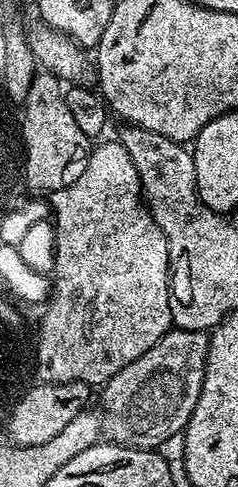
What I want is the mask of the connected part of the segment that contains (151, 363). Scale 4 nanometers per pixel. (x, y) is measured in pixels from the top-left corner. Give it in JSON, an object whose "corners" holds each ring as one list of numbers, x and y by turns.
{"corners":[[171,329,148,353,113,375,101,388,100,414,105,438,122,447,148,451,157,449,168,437,183,434,202,392,208,348,207,332]]}

